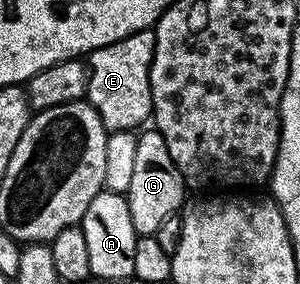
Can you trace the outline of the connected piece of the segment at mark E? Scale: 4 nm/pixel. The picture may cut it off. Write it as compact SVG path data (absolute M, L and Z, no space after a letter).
M136 32L114 44L88 53L89 105L99 114L106 133L132 132L140 129L141 123L148 121L153 114L151 102L151 82L149 67L153 61L155 38L153 32Z

